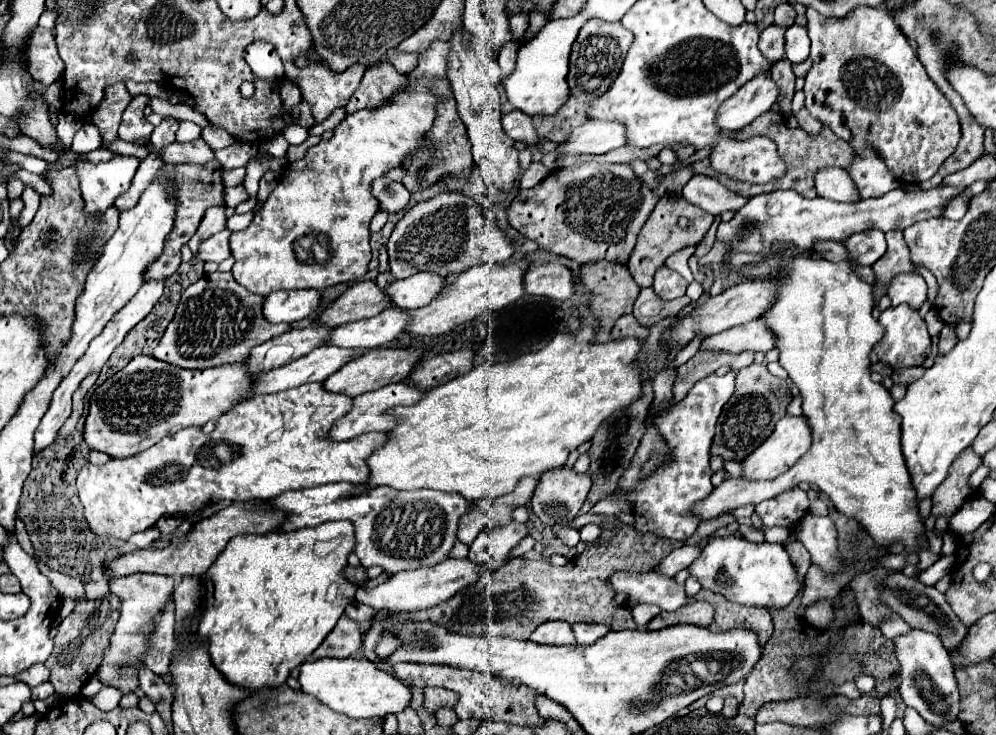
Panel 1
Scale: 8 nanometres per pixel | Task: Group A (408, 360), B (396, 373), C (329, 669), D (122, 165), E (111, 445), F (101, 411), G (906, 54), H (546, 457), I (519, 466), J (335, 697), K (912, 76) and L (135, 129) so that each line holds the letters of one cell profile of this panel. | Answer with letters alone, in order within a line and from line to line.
A B
C J
D
E F
G K
H I
L

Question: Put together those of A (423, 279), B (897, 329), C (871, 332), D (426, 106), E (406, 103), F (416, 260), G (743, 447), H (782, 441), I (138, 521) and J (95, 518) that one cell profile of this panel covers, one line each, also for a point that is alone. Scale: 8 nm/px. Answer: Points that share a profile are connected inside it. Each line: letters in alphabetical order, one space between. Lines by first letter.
A
B
C
D E
F
G
H
I J

